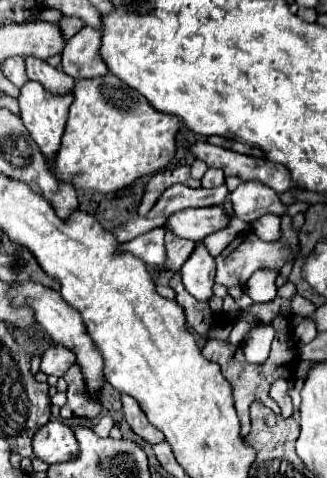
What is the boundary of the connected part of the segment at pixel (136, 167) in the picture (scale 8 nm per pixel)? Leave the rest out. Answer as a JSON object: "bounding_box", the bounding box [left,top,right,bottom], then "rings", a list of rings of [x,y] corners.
{"bounding_box":[48,74,180,192],"rings":[[[106,74],[90,80],[74,82],[74,102],[62,134],[62,144],[48,170],[72,184],[76,190],[88,192],[118,192],[134,180],[164,168],[176,152],[176,130],[180,120],[162,114],[138,94],[138,90],[126,86],[118,76]]]}

